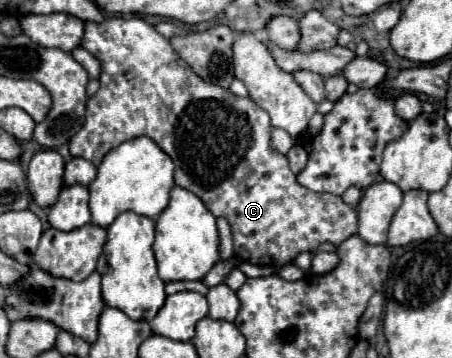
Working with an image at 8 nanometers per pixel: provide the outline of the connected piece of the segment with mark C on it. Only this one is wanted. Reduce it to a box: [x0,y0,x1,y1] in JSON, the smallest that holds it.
[71,18,357,266]

